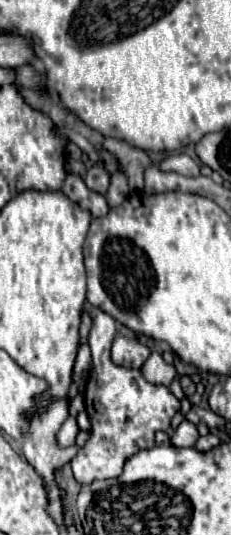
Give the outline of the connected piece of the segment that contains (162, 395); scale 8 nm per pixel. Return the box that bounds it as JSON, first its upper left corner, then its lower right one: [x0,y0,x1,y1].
[71,309,179,485]

